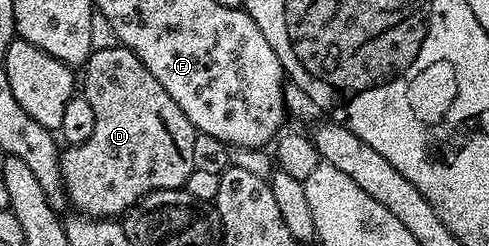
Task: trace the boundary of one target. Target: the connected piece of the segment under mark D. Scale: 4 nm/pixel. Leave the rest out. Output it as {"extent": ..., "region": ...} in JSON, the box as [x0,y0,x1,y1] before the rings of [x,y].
{"extent":[60,46,198,219],"region":[[[97,46],[88,56],[88,62],[83,68],[83,71],[85,70],[84,75],[82,71],[82,93],[86,97],[86,101],[90,101],[90,109],[94,109],[94,133],[90,133],[90,137],[86,137],[86,141],[69,146],[60,157],[60,168],[64,178],[64,194],[68,196],[69,204],[79,214],[91,215],[94,219],[116,219],[123,216],[143,195],[149,195],[152,191],[175,191],[183,188],[184,182],[190,177],[190,173],[196,170],[194,165],[194,137],[198,132],[196,128],[190,125],[186,113],[182,113],[182,109],[178,109],[178,105],[174,105],[174,97],[170,97],[170,93],[166,93],[166,89],[162,89],[162,85],[158,85],[158,77],[154,77],[154,73],[150,73],[150,69],[146,69],[146,65],[142,65],[142,61],[138,61],[138,57],[129,47],[111,46]]]}

